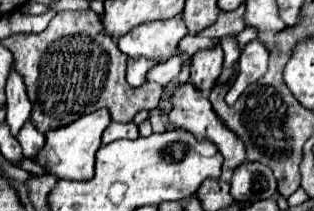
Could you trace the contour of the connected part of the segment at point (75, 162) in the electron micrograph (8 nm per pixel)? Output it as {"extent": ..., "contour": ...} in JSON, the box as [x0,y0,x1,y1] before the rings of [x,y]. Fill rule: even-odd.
{"extent":[33,109,111,181],"contour":[[[107,109],[93,111],[89,115],[79,117],[75,123],[69,123],[67,127],[59,127],[55,131],[47,131],[45,135],[45,147],[39,151],[39,155],[33,159],[37,165],[41,165],[47,173],[69,179],[69,181],[87,181],[95,173],[95,153],[101,147],[101,135],[105,127],[109,125],[111,117]]]}

